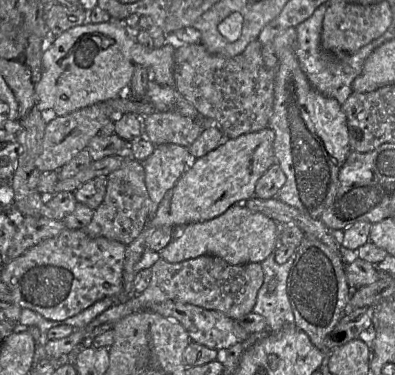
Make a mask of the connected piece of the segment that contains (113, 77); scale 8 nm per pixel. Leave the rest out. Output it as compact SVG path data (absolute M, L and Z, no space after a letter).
M110 19L108 22L91 24L89 22L75 26L56 38L48 41L42 54L42 76L37 86L37 108L40 112L49 112L57 117L66 116L75 111L103 103L113 98L123 97L129 88L136 66L143 66L148 71L148 81L161 86L174 87L175 48L166 43L160 48L147 48L139 44L124 20Z

